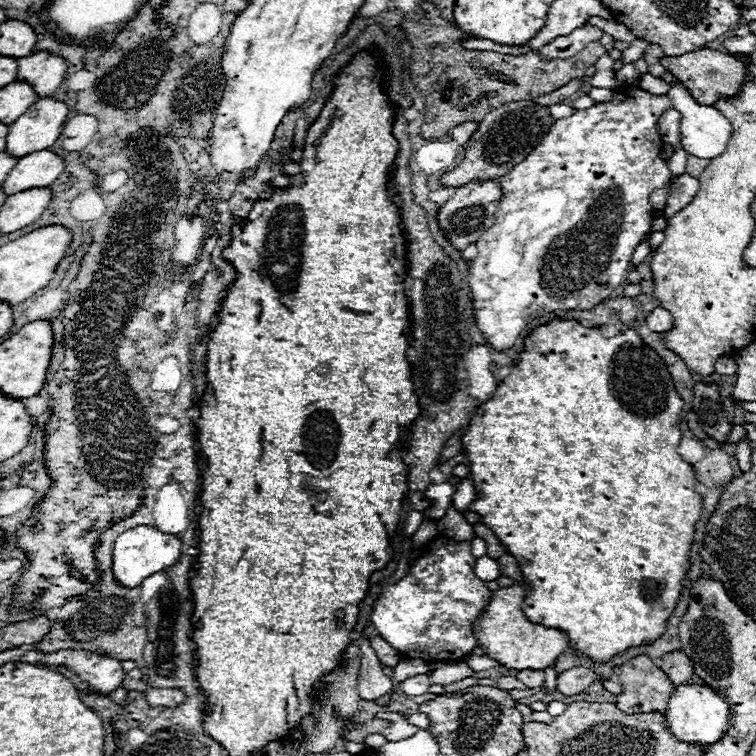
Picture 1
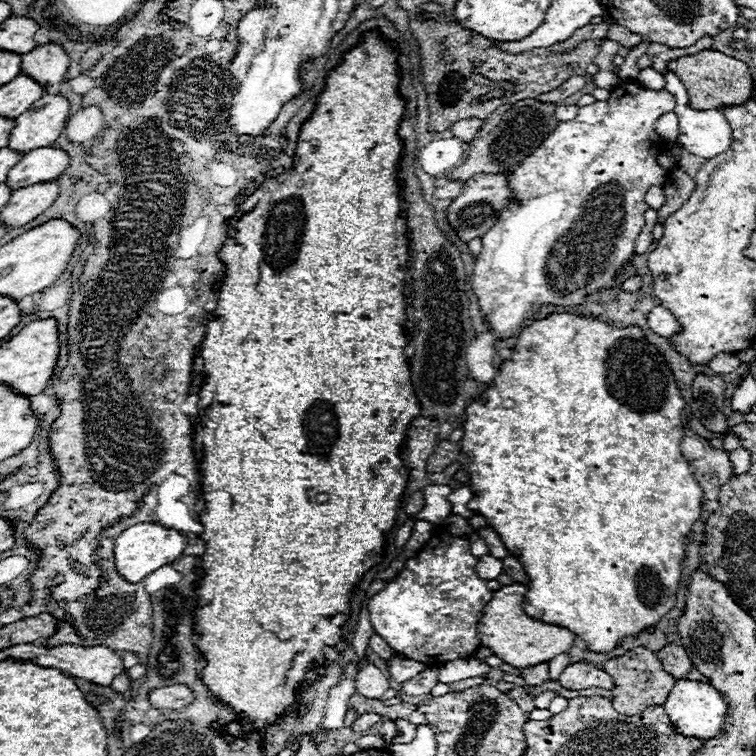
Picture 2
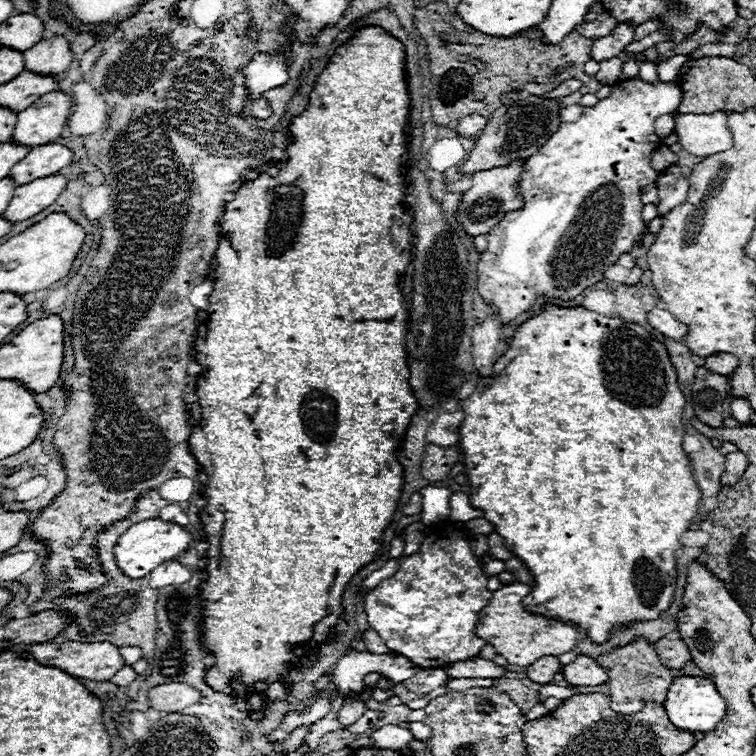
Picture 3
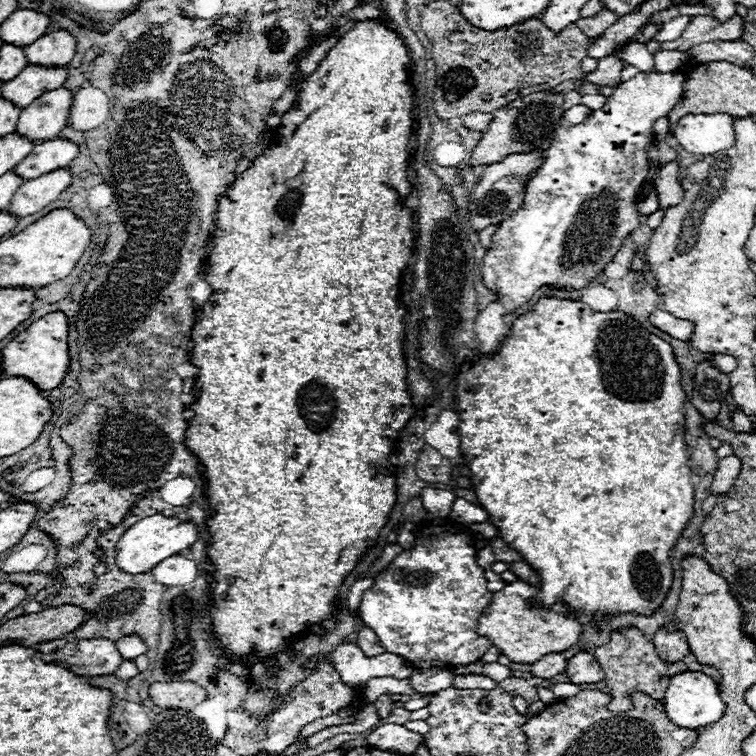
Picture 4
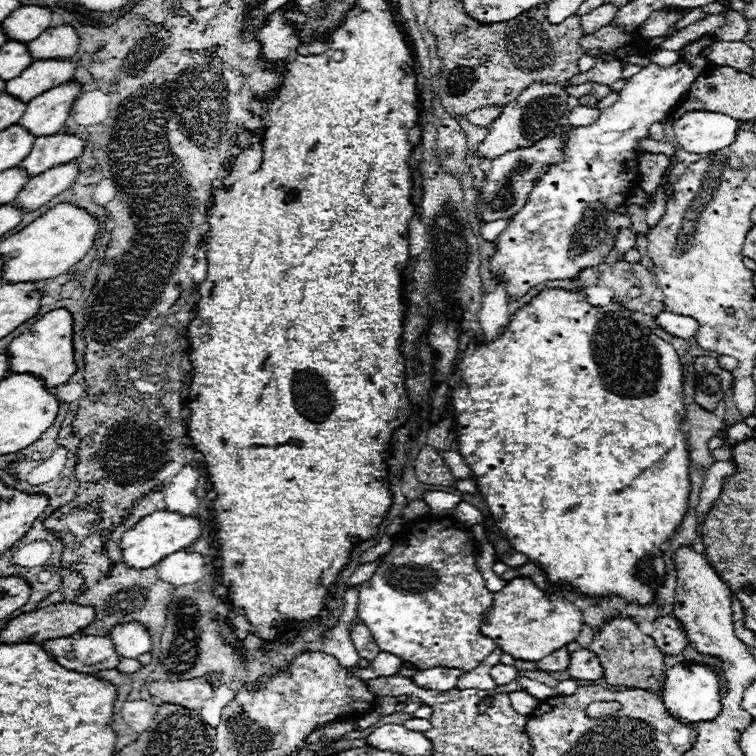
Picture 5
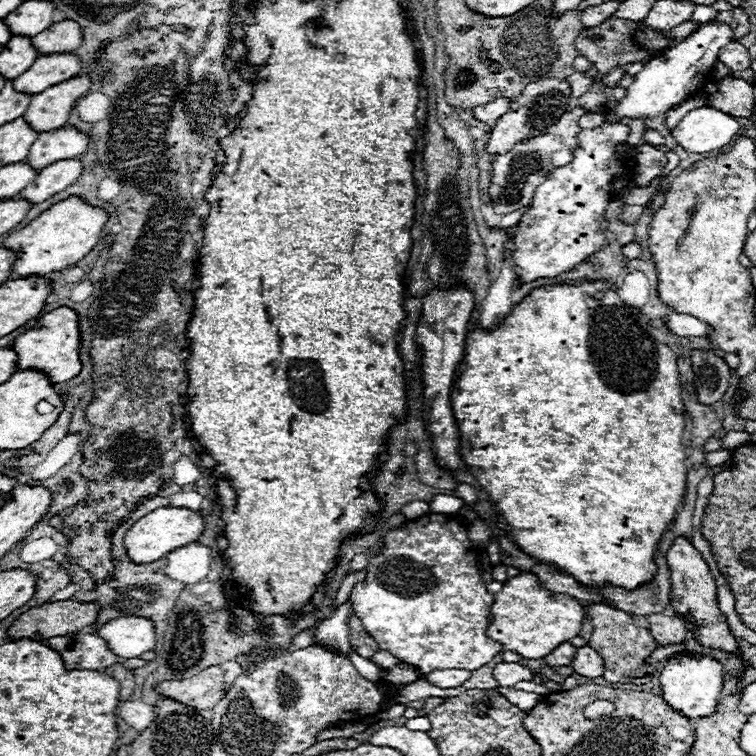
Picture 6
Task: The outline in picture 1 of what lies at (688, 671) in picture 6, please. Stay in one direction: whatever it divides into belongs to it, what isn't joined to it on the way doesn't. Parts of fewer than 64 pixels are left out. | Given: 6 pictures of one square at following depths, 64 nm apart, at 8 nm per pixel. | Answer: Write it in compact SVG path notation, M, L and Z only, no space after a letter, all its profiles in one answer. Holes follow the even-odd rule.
M682 684L676 686L670 696L670 702L666 706L666 724L678 740L710 746L720 742L728 730L728 704L716 692L712 692L712 688Z

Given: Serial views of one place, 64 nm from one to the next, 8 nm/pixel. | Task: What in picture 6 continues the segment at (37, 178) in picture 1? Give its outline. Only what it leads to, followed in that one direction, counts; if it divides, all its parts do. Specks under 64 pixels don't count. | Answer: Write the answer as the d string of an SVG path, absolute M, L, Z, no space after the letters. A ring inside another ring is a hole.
M60 128L54 132L38 134L26 162L40 172L42 168L58 160L78 158L86 150L88 150L88 136L80 134L76 128Z

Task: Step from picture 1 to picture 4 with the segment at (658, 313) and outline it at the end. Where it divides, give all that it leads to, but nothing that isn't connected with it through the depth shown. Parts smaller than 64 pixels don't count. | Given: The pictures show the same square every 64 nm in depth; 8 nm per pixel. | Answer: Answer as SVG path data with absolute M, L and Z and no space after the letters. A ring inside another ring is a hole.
M654 310L648 320L650 320L650 324L656 326L658 330L670 334L672 338L684 340L684 342L686 342L686 340L692 336L692 332L694 332L694 324L692 324L692 322L680 320L680 318L672 316L672 314L666 312L666 310Z

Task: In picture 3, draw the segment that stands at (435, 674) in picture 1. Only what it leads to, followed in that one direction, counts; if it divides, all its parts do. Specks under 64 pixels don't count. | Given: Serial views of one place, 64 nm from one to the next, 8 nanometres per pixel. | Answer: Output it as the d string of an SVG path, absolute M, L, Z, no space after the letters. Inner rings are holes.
M460 660L456 664L448 664L444 668L448 678L502 678L506 670L502 666L496 666L492 660Z

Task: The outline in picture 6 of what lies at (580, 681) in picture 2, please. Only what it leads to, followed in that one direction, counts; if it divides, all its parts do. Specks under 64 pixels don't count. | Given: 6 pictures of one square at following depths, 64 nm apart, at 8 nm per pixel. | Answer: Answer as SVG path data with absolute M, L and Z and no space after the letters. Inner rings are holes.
M590 646L578 648L570 666L572 666L574 674L586 676L586 678L598 678L598 676L604 674L602 656L594 648L590 648Z

